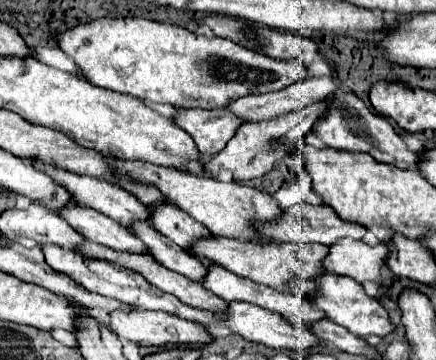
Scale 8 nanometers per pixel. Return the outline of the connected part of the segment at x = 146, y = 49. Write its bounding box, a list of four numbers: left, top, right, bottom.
[57,18,307,108]

